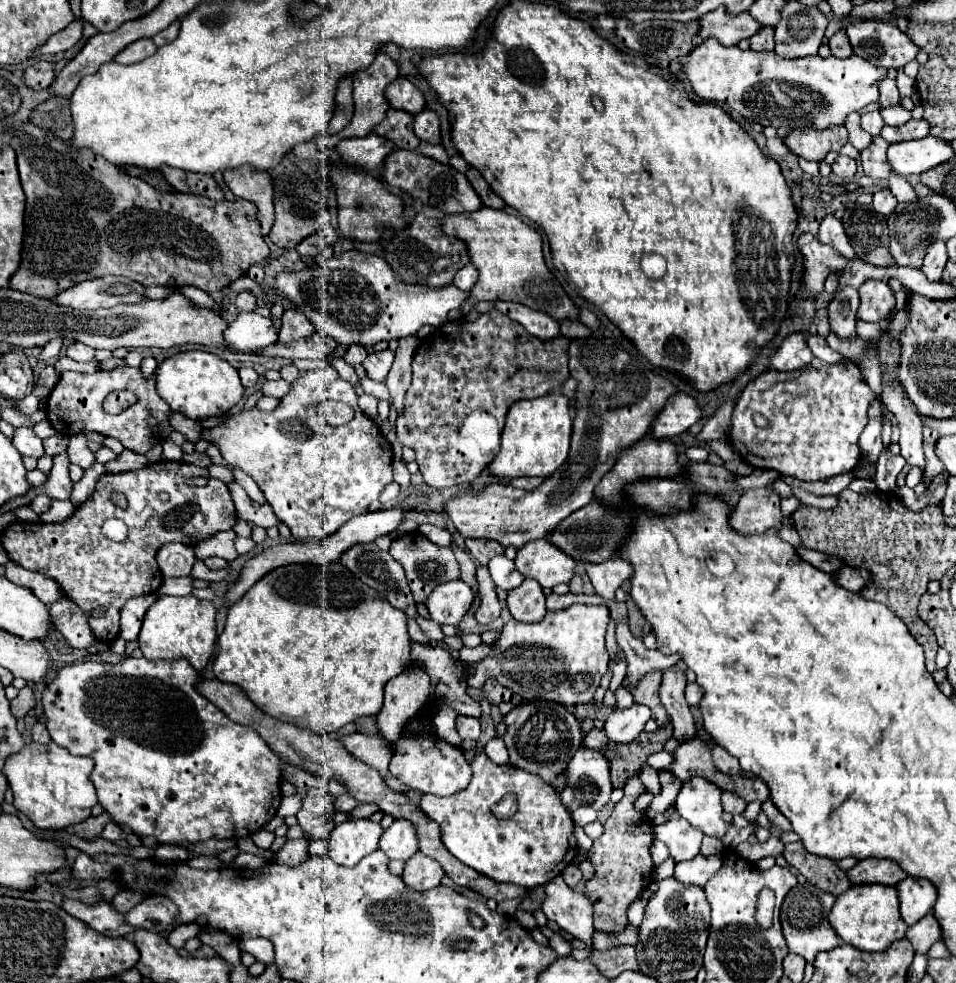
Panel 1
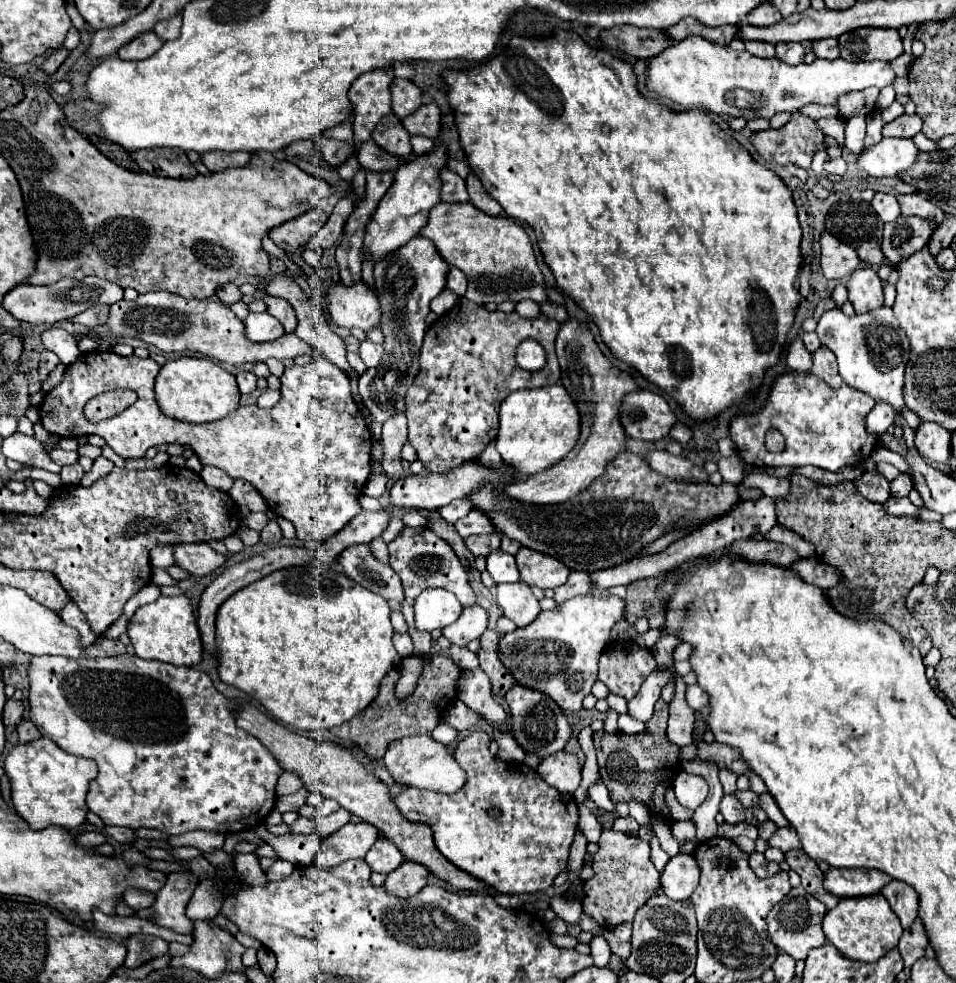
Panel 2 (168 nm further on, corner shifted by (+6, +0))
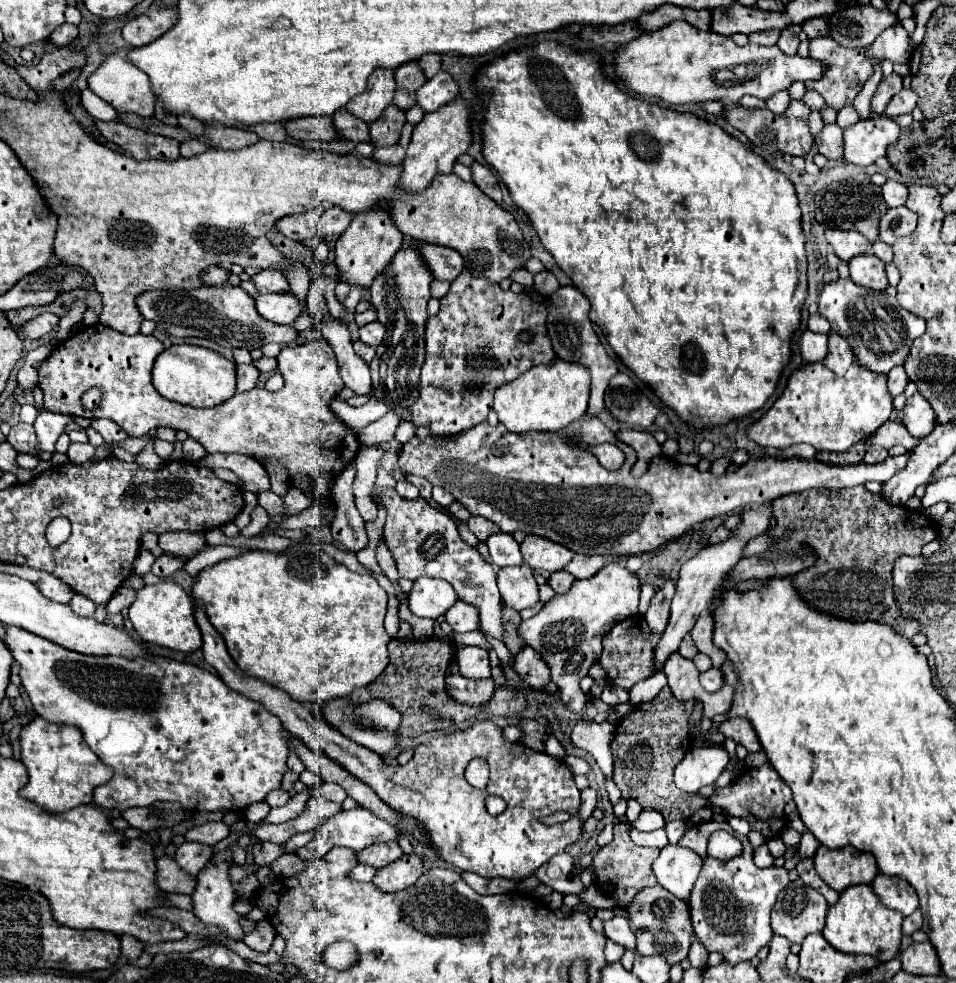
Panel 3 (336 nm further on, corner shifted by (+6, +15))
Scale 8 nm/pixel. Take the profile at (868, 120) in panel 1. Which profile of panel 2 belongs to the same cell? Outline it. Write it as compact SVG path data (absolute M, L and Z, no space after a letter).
M853 117L847 121L845 129L845 147L859 153L863 151L863 139L865 139L865 125L867 121L863 117Z

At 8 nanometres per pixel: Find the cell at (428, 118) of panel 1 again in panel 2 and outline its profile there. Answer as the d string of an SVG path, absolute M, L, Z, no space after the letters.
M435 103L421 105L413 115L403 119L403 127L409 131L409 135L423 135L429 139L435 139L439 135L439 121L441 111Z

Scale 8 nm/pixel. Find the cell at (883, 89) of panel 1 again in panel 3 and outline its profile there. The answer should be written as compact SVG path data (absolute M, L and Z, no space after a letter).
M823 36L823 38L813 38L809 42L809 58L825 62L825 72L819 80L811 80L807 82L807 90L815 90L825 98L825 102L829 106L833 106L835 110L841 110L847 106L847 90L849 84L851 88L859 88L861 84L865 84L865 80L873 74L873 64L867 60L863 50L855 50L855 48L843 48L841 44L837 44L831 36Z

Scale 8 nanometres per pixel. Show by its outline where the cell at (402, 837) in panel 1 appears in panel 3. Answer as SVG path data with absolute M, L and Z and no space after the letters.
M397 842L395 844L373 844L371 848L357 852L357 862L369 864L379 870L379 868L385 868L387 864L399 860L401 856L403 856L403 850Z

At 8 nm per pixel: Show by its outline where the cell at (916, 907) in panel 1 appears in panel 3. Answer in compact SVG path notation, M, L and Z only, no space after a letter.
M877 874L871 888L887 908L893 908L905 916L913 914L919 906L917 892L911 888L911 884L907 884L907 880L899 876Z

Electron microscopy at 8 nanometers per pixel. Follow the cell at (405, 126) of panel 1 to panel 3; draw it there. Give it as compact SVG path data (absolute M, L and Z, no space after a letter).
M395 104L383 110L383 116L369 126L373 146L393 146L399 142L401 128L405 124L405 112L395 108Z

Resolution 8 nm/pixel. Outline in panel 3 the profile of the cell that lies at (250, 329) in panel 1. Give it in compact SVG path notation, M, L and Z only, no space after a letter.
M291 292L259 294L255 302L257 312L275 324L293 324L295 318L305 310L305 304L301 304L301 300Z

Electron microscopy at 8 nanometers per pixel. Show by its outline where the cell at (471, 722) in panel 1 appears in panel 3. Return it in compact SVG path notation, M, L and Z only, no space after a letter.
M453 660L449 664L445 680L447 680L447 692L463 704L471 704L471 706L485 704L491 698L491 692L493 692L493 680L491 678L489 680L469 680L469 678L465 678L457 668L457 660Z

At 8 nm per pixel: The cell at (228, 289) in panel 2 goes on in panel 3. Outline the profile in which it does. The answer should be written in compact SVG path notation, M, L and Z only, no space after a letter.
M211 266L201 274L201 280L205 286L221 286L227 282L227 278L229 278L229 272L221 266Z

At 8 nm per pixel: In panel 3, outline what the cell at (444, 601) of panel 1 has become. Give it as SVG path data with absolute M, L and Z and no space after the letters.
M425 576L413 580L413 588L407 594L407 598L409 598L409 610L415 616L433 618L433 620L445 614L457 602L451 584L439 578L425 578Z

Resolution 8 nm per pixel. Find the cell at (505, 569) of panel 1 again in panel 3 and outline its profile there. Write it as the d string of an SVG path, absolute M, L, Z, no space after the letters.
M491 534L487 540L489 546L489 554L491 554L491 562L497 568L505 568L505 566L519 566L523 564L521 552L519 552L519 544L515 542L515 538L511 534Z

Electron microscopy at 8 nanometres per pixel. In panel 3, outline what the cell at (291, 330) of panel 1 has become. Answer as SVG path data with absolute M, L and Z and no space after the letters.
M261 270L251 276L251 282L255 284L259 294L267 292L289 292L289 284L285 276L279 270Z

